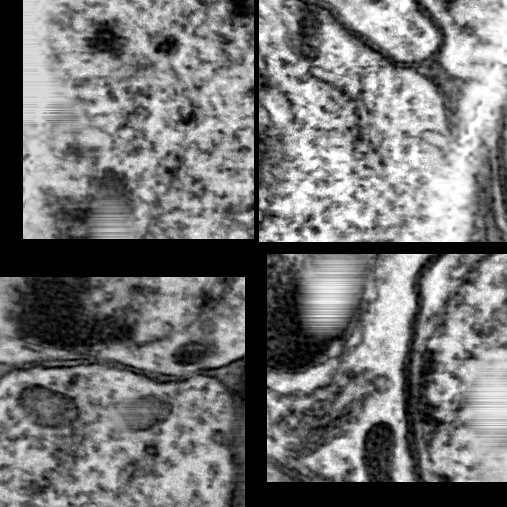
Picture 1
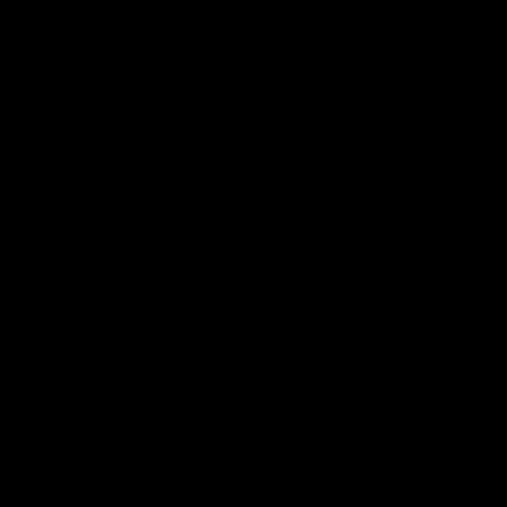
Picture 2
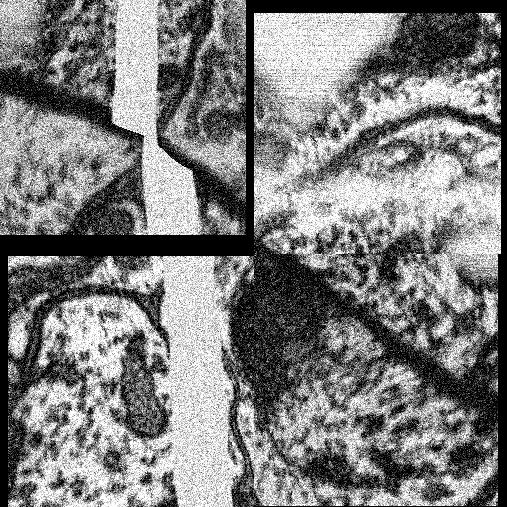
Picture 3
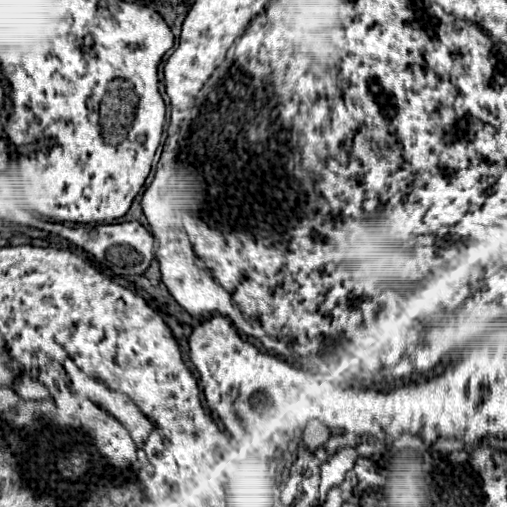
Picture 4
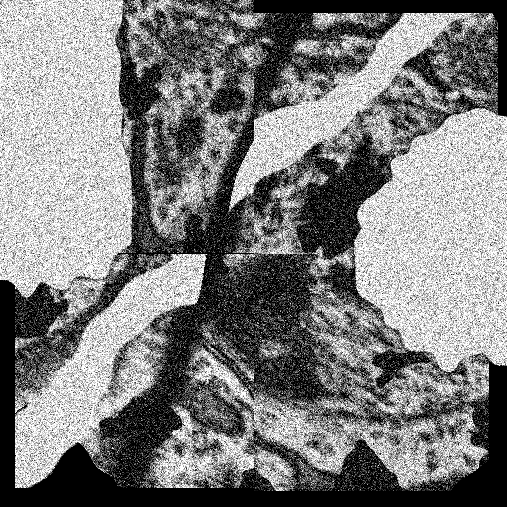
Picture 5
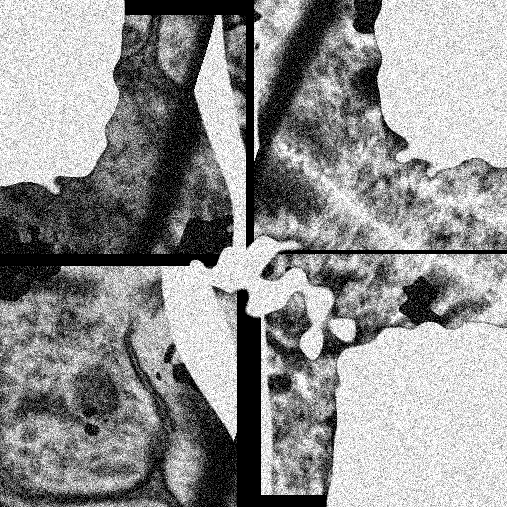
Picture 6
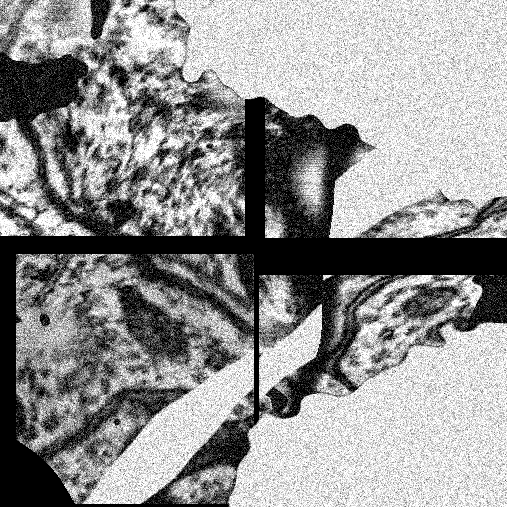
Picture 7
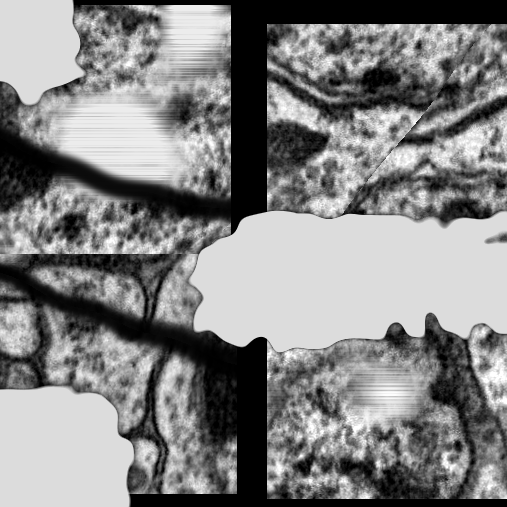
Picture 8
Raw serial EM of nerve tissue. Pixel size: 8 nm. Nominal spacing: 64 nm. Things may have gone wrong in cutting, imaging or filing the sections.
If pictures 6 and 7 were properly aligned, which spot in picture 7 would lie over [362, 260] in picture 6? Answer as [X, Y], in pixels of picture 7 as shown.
[142, 150]

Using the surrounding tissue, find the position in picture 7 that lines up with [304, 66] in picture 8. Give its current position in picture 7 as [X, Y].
[205, 259]

